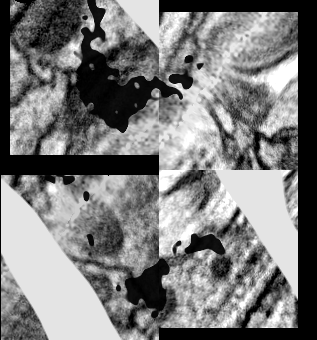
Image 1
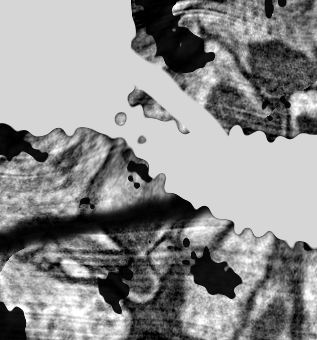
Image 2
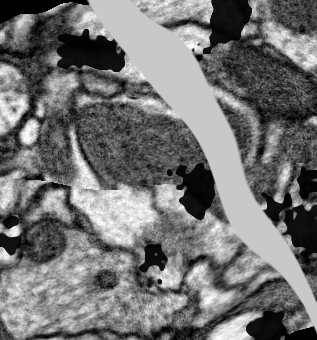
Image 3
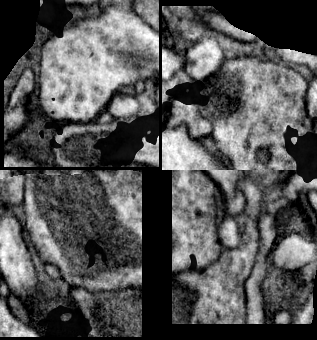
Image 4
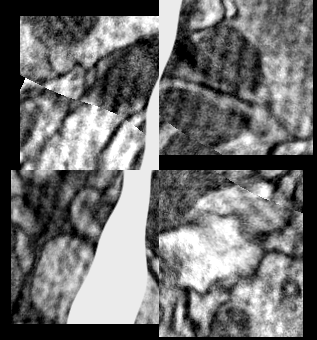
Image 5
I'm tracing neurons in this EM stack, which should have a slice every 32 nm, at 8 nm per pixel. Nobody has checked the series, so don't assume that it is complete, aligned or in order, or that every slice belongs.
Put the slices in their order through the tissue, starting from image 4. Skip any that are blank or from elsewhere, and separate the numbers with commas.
4, 2, 5, 3, 1

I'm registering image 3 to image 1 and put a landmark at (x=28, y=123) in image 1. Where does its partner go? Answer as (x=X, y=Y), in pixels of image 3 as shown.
(x=204, y=4)

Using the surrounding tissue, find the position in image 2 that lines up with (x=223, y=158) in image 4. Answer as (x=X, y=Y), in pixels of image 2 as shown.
(x=93, y=190)

